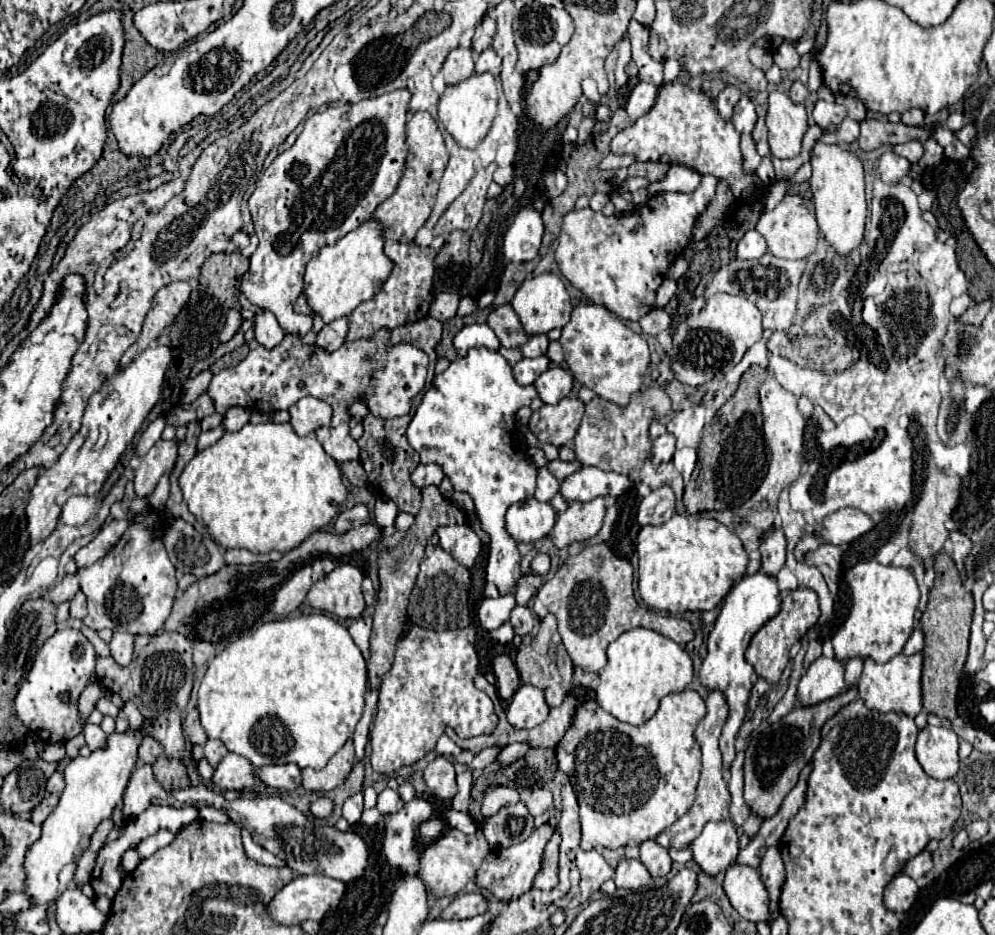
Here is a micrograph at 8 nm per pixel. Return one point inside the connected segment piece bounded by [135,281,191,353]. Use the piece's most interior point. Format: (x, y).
(169, 301)

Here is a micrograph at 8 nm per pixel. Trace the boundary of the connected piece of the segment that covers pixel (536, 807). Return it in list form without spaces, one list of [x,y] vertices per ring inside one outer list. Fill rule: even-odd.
[[[537,789],[537,791],[533,791],[531,795],[529,795],[529,799],[527,799],[527,809],[529,809],[529,813],[533,815],[533,817],[537,817],[537,815],[543,815],[549,807],[551,807],[551,803],[553,803],[553,797],[551,797],[551,793],[547,791],[547,789]]]

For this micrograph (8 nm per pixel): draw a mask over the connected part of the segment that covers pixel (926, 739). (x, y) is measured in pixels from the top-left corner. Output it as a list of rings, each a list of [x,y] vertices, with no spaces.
[[[927,725],[921,729],[915,753],[917,761],[933,779],[951,779],[959,771],[959,739],[947,727]]]

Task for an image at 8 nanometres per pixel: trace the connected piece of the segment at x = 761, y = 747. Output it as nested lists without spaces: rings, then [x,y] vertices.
[[[849,689],[819,705],[797,707],[791,713],[787,713],[783,719],[779,719],[777,723],[769,725],[763,733],[759,733],[757,741],[753,739],[749,743],[749,747],[745,751],[745,803],[757,817],[769,819],[779,811],[785,795],[795,787],[801,769],[807,765],[807,761],[819,747],[821,727],[841,707],[851,703],[855,699],[855,695],[857,695],[857,691]]]

